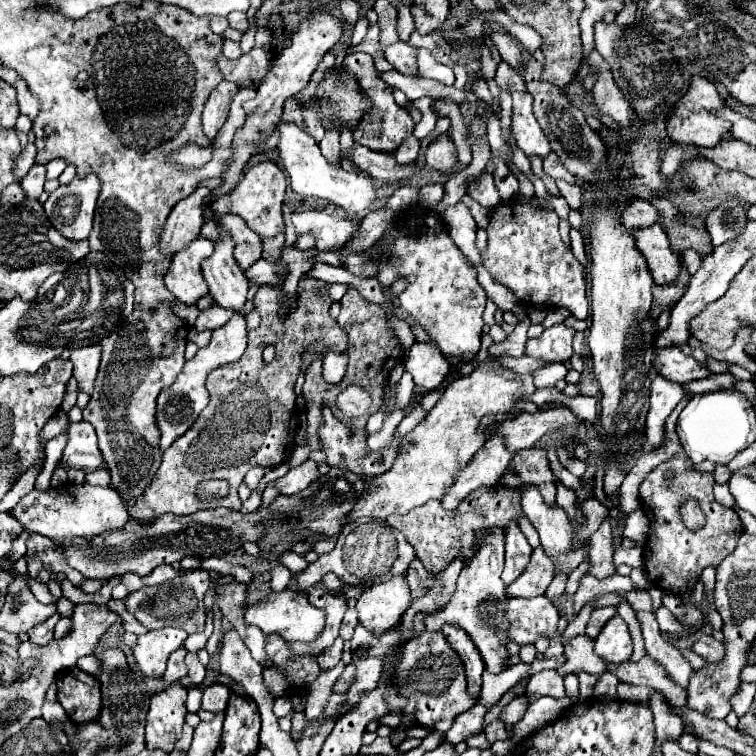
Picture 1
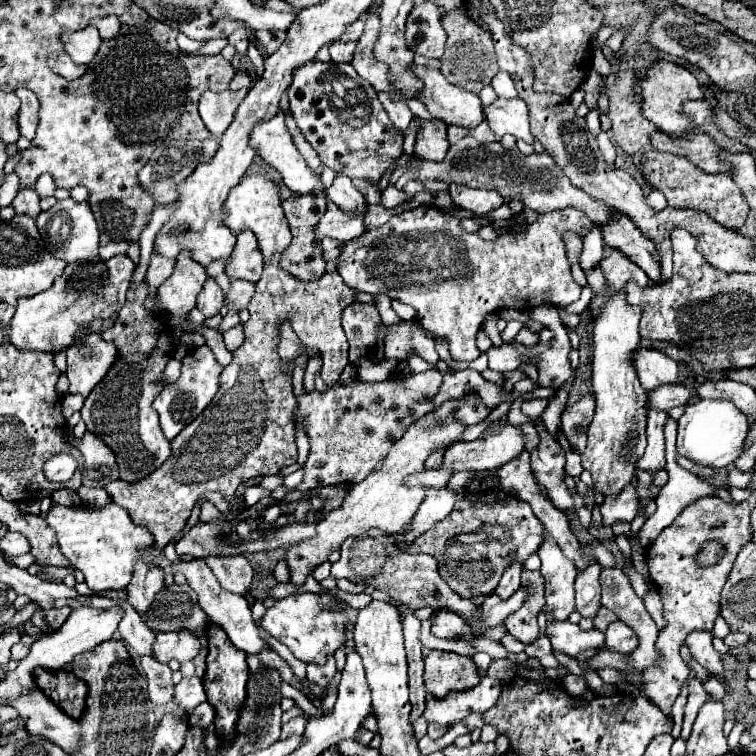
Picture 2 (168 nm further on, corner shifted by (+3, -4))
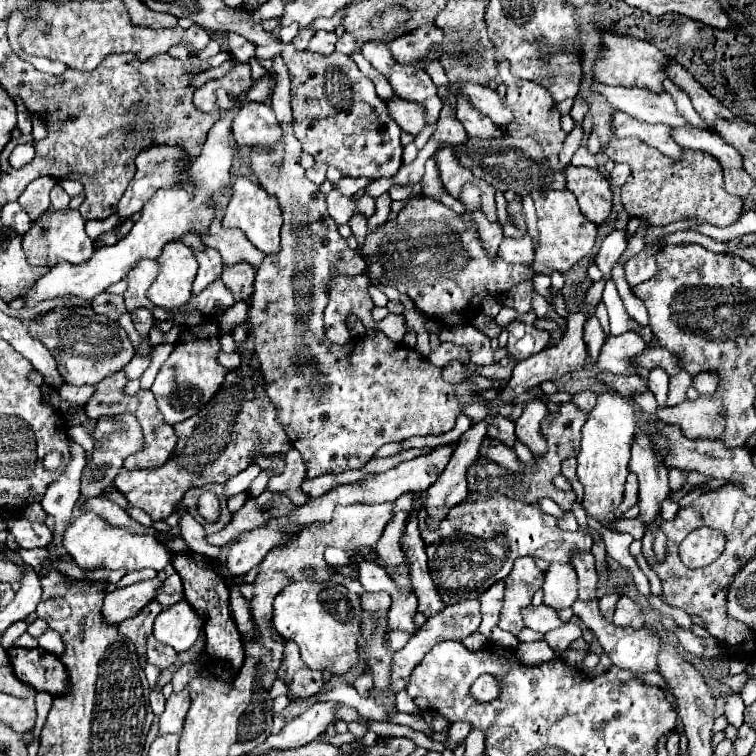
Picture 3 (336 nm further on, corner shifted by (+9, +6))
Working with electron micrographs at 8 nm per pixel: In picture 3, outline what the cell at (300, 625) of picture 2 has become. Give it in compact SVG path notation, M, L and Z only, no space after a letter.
M333 581L323 583L293 583L287 585L273 603L273 627L285 641L295 641L301 649L301 659L307 667L325 671L329 669L335 675L341 675L349 671L357 661L357 637L359 637L359 625L361 625L361 605L359 595L347 591L343 585Z

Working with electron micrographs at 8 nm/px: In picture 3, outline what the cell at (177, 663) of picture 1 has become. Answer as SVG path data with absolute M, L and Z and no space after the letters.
M151 635L147 638L145 657L147 657L147 663L153 663L155 667L165 669L165 667L169 667L169 665L175 661L177 653L175 653L171 647L157 641L154 636Z

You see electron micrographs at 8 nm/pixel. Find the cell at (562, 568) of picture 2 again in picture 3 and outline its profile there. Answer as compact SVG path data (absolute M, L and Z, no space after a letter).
M549 563L543 581L543 603L551 609L571 607L577 599L577 577L573 565Z

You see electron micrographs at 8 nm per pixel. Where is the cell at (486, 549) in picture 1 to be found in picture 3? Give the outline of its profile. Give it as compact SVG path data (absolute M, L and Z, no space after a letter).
M393 629L393 631L389 631L389 645L393 647L393 651L399 651L409 641L409 637L411 637L411 633Z

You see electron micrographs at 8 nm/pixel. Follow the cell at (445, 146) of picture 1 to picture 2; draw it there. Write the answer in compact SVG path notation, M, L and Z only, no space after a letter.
M419 119L419 123L421 127L417 131L415 155L429 161L441 161L449 149L447 125L437 119Z

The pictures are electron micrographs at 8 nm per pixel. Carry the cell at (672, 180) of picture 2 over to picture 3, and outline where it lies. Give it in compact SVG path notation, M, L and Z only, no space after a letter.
M637 137L615 139L603 145L603 151L613 161L627 163L631 167L631 175L621 187L621 199L627 213L633 217L647 217L655 227L665 227L687 217L699 217L701 221L707 221L711 225L727 227L735 223L743 213L743 199L733 197L725 191L723 169L711 155L685 149L683 159L673 161L661 151L639 141Z

